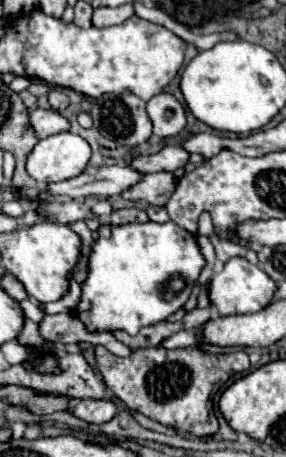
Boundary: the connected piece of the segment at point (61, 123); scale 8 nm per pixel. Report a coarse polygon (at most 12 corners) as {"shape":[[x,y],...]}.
{"shape":[[54,109],[30,113],[38,139],[70,129],[70,121]]}

